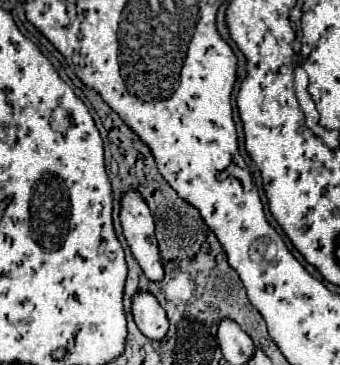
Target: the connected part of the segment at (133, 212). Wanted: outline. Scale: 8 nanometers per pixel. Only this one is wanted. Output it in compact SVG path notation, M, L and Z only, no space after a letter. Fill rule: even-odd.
M130 190L122 198L120 222L124 228L124 238L138 260L142 272L148 280L158 282L164 278L164 268L160 260L158 242L154 236L154 220L152 214L136 190Z

